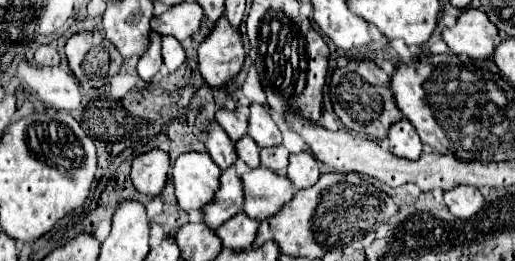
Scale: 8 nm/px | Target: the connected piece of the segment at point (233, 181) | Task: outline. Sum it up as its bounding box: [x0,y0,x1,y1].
[205,166,243,228]

